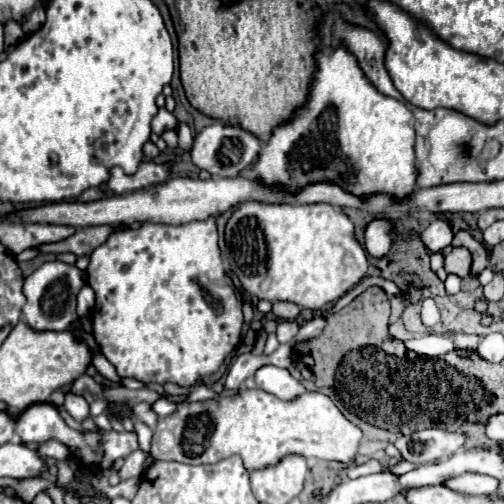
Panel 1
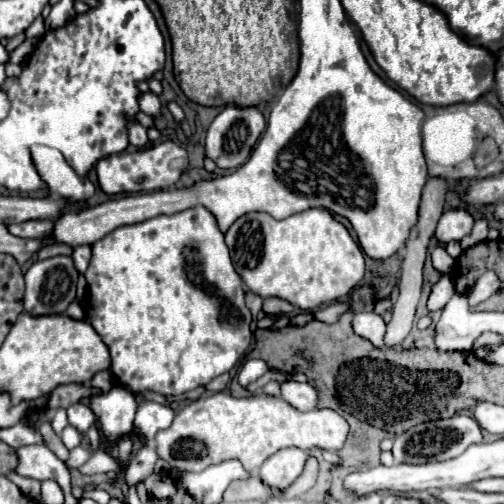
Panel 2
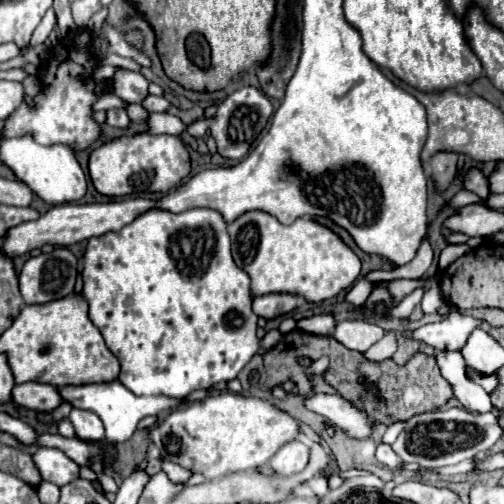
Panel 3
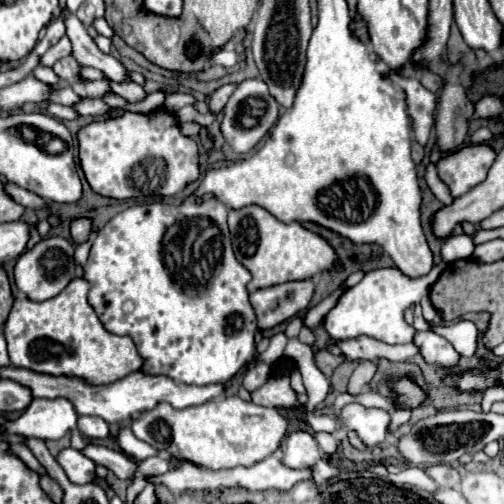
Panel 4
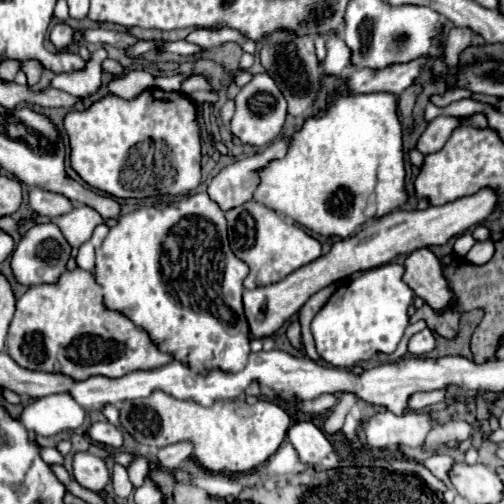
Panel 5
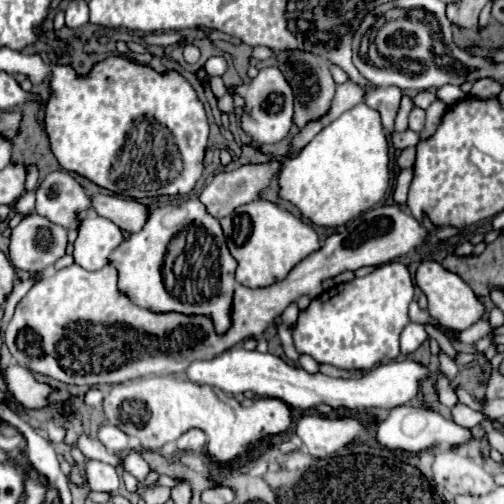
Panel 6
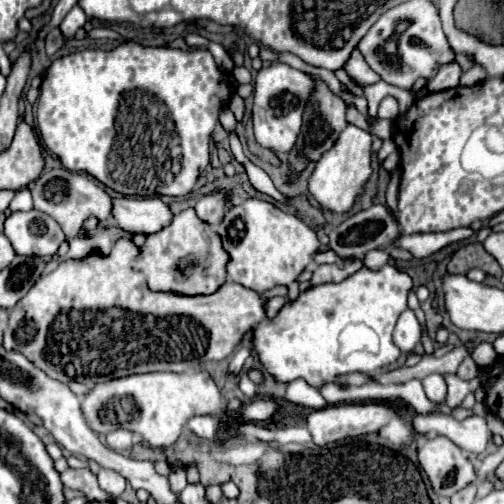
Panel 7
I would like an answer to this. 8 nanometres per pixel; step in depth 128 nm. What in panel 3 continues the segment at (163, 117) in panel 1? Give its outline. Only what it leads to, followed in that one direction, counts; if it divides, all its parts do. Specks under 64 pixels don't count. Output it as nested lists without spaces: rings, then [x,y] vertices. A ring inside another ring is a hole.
[[[120,68],[118,74],[114,74],[114,78],[110,80],[110,90],[122,100],[132,102],[132,104],[142,104],[144,98],[150,94],[148,80],[142,74],[136,74],[124,68]]]

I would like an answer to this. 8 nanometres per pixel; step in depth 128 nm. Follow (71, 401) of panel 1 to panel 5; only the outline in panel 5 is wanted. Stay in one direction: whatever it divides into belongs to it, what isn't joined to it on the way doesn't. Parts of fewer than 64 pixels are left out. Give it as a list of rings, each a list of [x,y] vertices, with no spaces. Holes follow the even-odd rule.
[[[98,420],[98,422],[90,424],[88,436],[90,436],[90,440],[94,440],[106,448],[122,448],[122,442],[124,442],[120,430],[106,420]]]

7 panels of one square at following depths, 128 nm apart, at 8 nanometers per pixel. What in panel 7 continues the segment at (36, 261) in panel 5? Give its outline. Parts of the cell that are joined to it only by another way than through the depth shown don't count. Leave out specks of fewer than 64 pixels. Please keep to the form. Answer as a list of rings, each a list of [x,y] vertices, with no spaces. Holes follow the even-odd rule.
[[[40,210],[12,212],[4,222],[4,234],[18,256],[54,256],[66,240],[60,224]]]

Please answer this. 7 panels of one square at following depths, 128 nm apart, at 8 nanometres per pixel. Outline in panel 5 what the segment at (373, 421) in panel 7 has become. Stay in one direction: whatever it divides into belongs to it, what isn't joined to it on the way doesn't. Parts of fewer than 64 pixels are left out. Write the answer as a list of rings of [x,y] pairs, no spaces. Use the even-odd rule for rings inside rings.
[[[296,422],[288,430],[288,442],[294,446],[298,460],[310,466],[320,462],[332,452],[332,444],[328,436],[312,422]]]

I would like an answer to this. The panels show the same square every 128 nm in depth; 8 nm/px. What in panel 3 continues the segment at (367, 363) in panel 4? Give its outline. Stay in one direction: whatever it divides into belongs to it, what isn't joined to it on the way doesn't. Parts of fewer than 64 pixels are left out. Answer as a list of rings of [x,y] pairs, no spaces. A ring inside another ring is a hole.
[[[388,330],[374,346],[370,346],[366,350],[366,358],[372,362],[382,362],[386,358],[390,358],[398,348],[398,336],[394,330]]]

